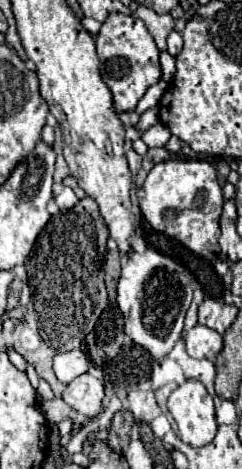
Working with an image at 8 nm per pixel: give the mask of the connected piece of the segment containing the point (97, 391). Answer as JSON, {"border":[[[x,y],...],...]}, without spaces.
{"border":[[[82,374],[78,378],[74,378],[62,398],[68,402],[68,406],[72,406],[76,412],[92,418],[96,414],[100,414],[102,410],[102,398],[104,398],[104,384],[102,380],[94,378],[92,374]]]}

